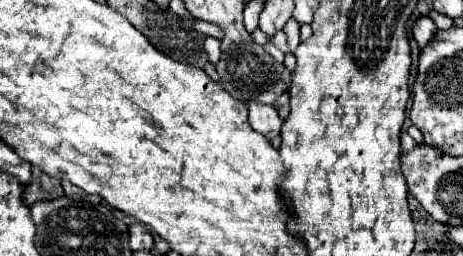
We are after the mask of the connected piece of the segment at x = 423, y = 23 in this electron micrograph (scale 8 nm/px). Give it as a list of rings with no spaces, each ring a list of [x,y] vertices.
[[[422,16],[422,18],[418,18],[416,20],[416,24],[412,26],[412,36],[414,36],[414,40],[418,42],[418,46],[422,48],[422,46],[426,46],[432,38],[434,38],[434,34],[438,32],[438,28],[434,26],[434,22],[428,18],[428,16]]]

